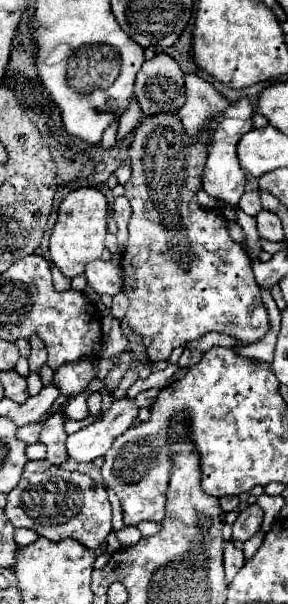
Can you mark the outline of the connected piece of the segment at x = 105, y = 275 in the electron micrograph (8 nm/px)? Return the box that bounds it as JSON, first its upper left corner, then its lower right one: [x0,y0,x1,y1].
[85,260,123,296]

